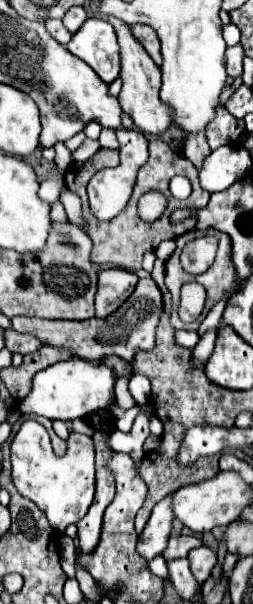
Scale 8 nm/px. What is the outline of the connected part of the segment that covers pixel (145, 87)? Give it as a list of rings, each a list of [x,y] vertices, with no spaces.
[[[106,18],[116,34],[118,34],[118,44],[120,44],[120,56],[122,56],[122,90],[118,96],[118,102],[122,106],[122,110],[134,120],[136,128],[148,136],[160,136],[164,134],[172,122],[174,122],[174,114],[170,110],[168,104],[164,104],[158,96],[160,92],[160,68],[154,64],[154,60],[148,56],[148,52],[142,48],[140,42],[136,42],[136,38],[132,38],[130,34],[130,26],[126,22],[120,22],[118,18]]]

